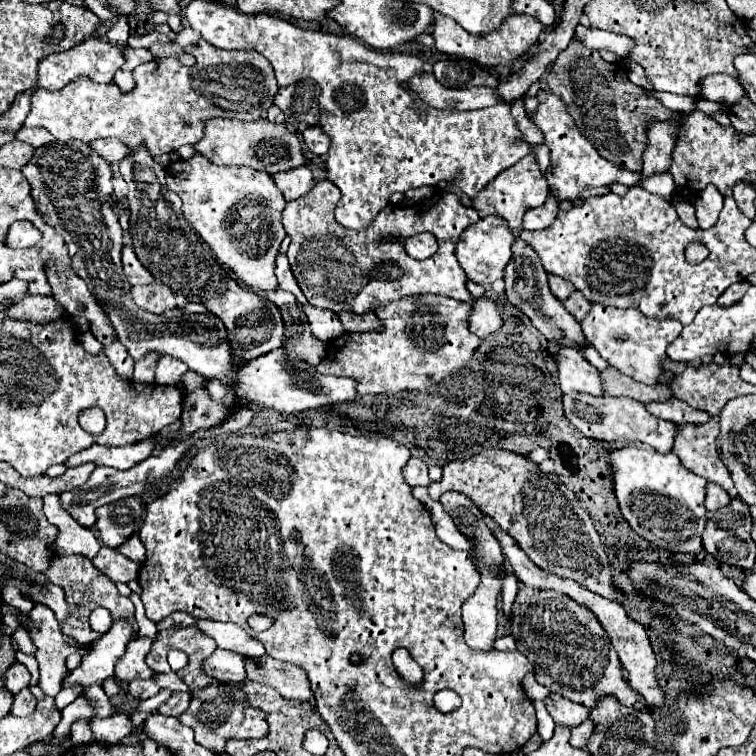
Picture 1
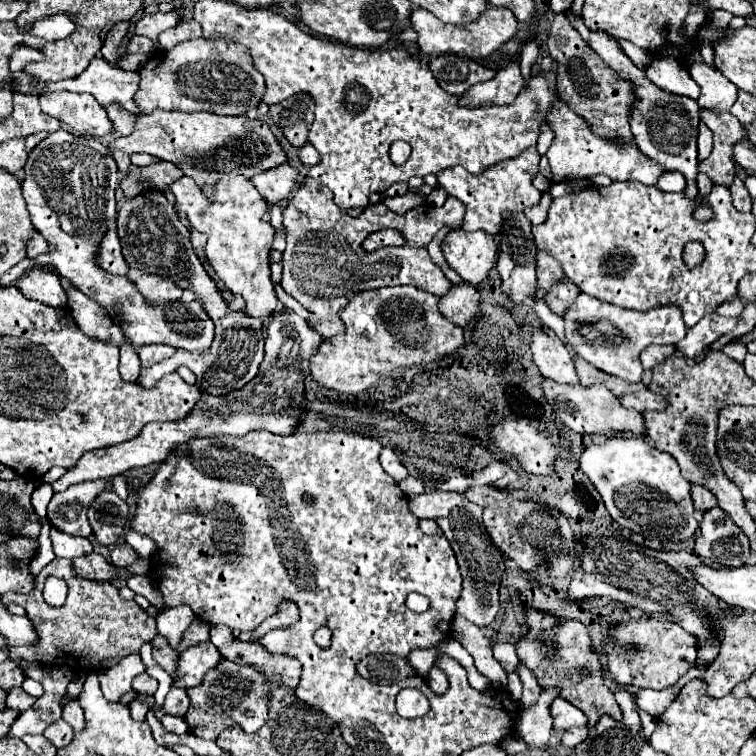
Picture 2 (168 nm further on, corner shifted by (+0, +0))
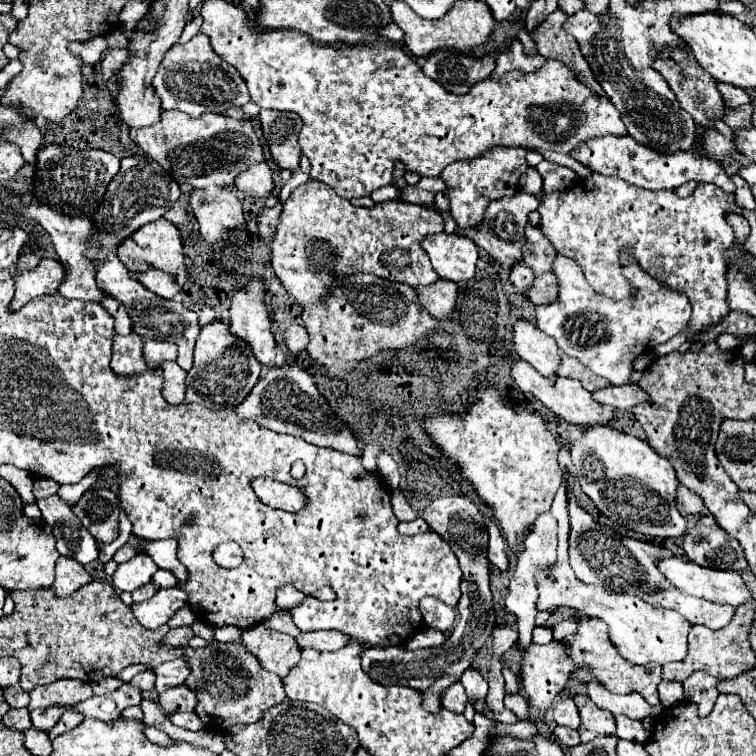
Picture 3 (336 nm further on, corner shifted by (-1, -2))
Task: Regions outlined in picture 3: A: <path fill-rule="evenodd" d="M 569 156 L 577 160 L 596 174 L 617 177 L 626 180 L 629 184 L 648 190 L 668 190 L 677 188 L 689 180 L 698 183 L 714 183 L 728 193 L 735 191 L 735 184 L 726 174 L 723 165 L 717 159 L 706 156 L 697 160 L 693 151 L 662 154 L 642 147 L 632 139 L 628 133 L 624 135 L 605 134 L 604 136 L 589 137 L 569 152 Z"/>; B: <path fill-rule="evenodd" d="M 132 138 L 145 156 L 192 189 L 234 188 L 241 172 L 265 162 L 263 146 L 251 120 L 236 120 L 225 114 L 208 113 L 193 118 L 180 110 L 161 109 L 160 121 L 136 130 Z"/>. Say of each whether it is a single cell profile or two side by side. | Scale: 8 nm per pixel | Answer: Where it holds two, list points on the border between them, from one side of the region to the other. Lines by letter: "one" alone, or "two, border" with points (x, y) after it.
A: one
B: one

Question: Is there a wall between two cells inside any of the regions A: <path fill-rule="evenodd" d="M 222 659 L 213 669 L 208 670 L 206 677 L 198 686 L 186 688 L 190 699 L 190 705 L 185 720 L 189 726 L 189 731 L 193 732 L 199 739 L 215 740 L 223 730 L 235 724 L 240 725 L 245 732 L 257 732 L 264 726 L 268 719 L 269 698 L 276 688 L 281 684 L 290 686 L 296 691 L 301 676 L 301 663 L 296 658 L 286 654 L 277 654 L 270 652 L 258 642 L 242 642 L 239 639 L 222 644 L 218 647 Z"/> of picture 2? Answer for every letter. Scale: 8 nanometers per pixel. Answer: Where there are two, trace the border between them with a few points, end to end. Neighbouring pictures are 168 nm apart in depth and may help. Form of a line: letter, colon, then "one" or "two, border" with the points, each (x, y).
A: two, border (222, 659), (227, 658), (238, 665), (250, 665), (266, 677), (276, 680), (280, 684)

